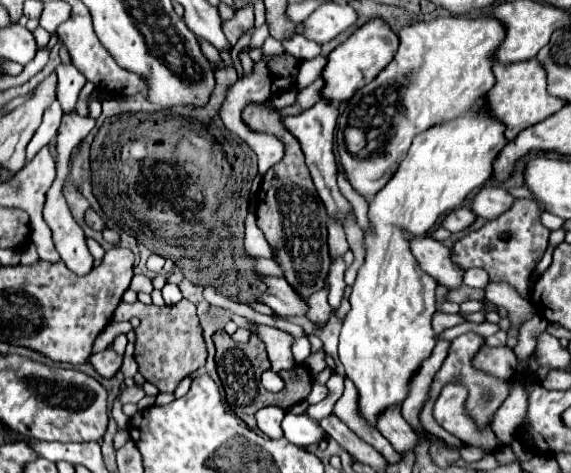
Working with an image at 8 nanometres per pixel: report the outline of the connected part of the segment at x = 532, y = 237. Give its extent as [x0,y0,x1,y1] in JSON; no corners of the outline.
[451,199,551,297]

